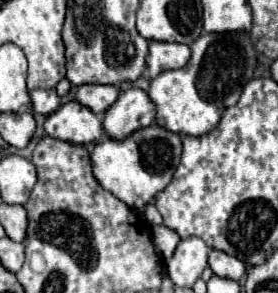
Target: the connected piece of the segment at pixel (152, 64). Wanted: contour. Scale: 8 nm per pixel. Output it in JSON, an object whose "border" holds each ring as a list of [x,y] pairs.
{"border":[[[151,41],[149,43],[149,55],[147,55],[147,69],[151,77],[157,77],[163,71],[181,69],[189,61],[189,47],[177,45],[177,43],[161,43]]]}

